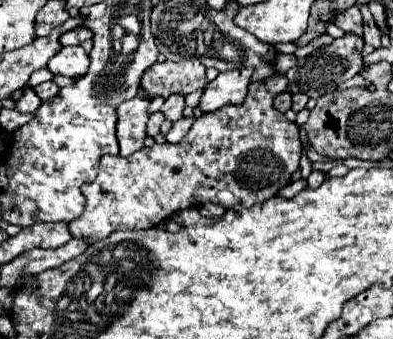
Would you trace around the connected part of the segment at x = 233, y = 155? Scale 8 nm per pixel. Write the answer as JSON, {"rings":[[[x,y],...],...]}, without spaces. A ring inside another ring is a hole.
{"rings":[[[276,74],[270,82],[252,82],[252,84],[248,86],[248,94],[246,94],[246,100],[244,100],[242,104],[236,104],[236,106],[222,106],[222,108],[218,108],[216,112],[198,116],[198,118],[192,122],[192,128],[190,128],[190,132],[186,134],[186,138],[184,138],[182,142],[178,142],[178,144],[168,144],[168,142],[164,142],[164,144],[154,144],[152,148],[142,148],[142,150],[138,150],[138,152],[134,152],[132,156],[126,156],[126,158],[124,158],[124,156],[106,156],[106,158],[102,158],[96,180],[94,180],[90,186],[84,186],[84,188],[82,188],[82,194],[84,194],[84,198],[86,198],[86,206],[84,206],[82,216],[76,218],[76,220],[72,220],[72,222],[68,224],[70,234],[72,234],[74,238],[86,240],[88,244],[94,244],[94,242],[98,242],[98,240],[108,238],[108,236],[110,236],[112,232],[116,232],[116,230],[144,230],[144,228],[154,228],[154,226],[158,226],[160,222],[168,220],[168,218],[170,218],[174,212],[178,212],[178,210],[192,208],[192,206],[198,206],[198,204],[204,204],[204,202],[218,202],[218,192],[220,192],[220,190],[232,192],[232,194],[234,194],[234,202],[236,202],[236,204],[242,204],[242,206],[254,206],[254,204],[258,204],[258,202],[266,202],[268,198],[274,198],[276,192],[278,192],[280,188],[284,188],[286,184],[290,184],[290,176],[292,176],[294,170],[298,170],[298,162],[300,162],[300,156],[302,156],[302,142],[300,142],[300,130],[298,130],[298,126],[292,124],[292,122],[288,122],[286,116],[284,116],[284,114],[278,114],[278,110],[274,110],[274,106],[272,106],[274,98],[276,98],[280,92],[284,92],[284,90],[288,88],[288,84],[290,84],[290,82],[286,82],[284,78],[286,78],[286,76]]]}

